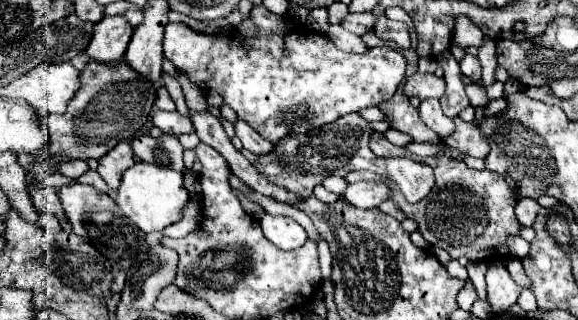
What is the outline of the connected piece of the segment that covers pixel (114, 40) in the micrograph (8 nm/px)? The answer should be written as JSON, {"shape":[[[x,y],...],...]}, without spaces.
{"shape":[[[103,17],[95,25],[93,39],[85,49],[85,53],[93,61],[117,67],[125,55],[131,35],[133,35],[133,27],[123,17]]]}

